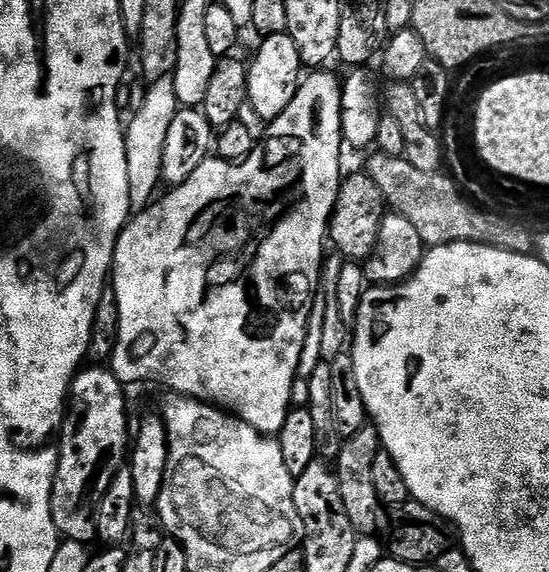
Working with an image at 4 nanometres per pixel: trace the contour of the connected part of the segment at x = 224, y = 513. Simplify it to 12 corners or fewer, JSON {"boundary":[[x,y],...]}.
{"boundary":[[182,393],[159,412],[168,536],[286,550],[294,478],[276,436]]}

